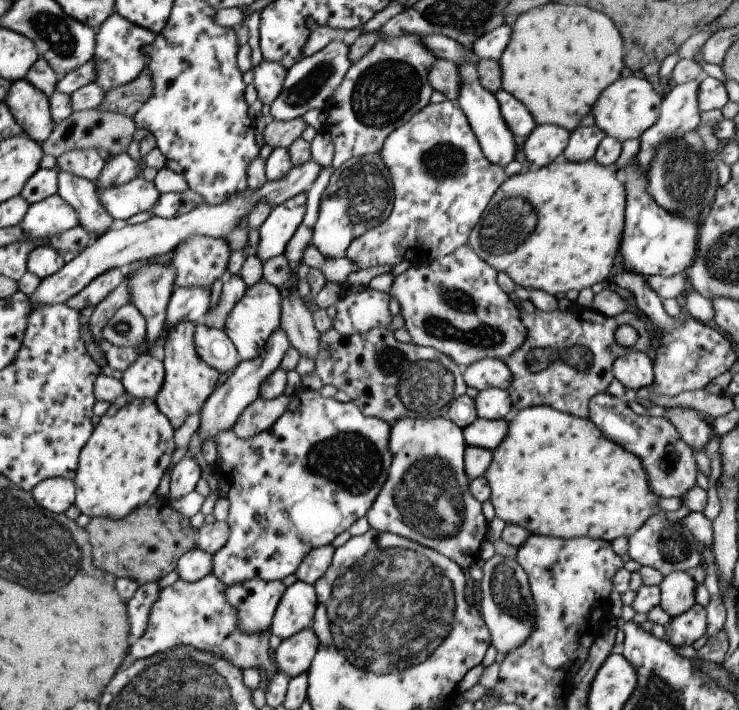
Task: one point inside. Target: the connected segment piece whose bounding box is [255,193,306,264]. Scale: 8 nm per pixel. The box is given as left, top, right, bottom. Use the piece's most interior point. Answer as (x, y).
(282, 221)

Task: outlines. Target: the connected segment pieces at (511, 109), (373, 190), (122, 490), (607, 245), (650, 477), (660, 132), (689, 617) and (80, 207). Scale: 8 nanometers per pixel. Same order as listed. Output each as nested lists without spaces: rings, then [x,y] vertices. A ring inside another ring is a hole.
[[[502,89],[493,94],[499,106],[501,118],[513,136],[527,138],[536,124],[531,114],[511,94]]]
[[[378,155],[353,156],[331,176],[331,187],[322,193],[317,219],[311,232],[311,243],[322,256],[337,258],[349,244],[379,226],[390,214],[393,188],[389,172]],[[381,194],[381,196],[379,196]]]
[[[123,392],[121,396],[117,396],[117,398],[109,404],[109,408],[107,408],[105,414],[100,417],[99,422],[97,422],[97,426],[93,428],[91,436],[89,436],[89,439],[85,442],[85,445],[79,452],[77,469],[75,477],[72,481],[74,486],[74,506],[77,508],[77,511],[89,518],[109,518],[111,520],[121,520],[121,518],[125,518],[131,510],[135,510],[135,508],[138,508],[141,504],[148,502],[151,499],[151,496],[154,495],[159,484],[159,480],[161,480],[161,476],[163,476],[164,471],[170,464],[171,456],[175,448],[173,435],[174,429],[167,421],[167,418],[165,418],[165,416],[157,410],[154,400],[139,400],[139,398],[129,396],[127,392]]]
[[[559,154],[549,165],[535,172],[507,177],[471,230],[467,244],[488,266],[507,274],[515,285],[526,291],[543,290],[551,296],[568,290],[580,291],[608,278],[620,248],[625,204],[624,182],[614,166],[601,166],[593,158],[573,163]]]
[[[601,392],[595,394],[592,398],[589,398],[589,403],[587,404],[587,418],[588,420],[602,433],[602,436],[617,444],[620,448],[626,450],[630,454],[637,457],[637,460],[643,466],[643,472],[645,472],[647,486],[649,490],[659,498],[673,498],[681,497],[683,494],[687,494],[687,490],[691,486],[696,484],[697,476],[697,464],[695,464],[695,459],[691,448],[681,440],[675,426],[666,420],[665,417],[646,417],[637,416],[626,404],[624,397],[615,398],[607,392]]]
[[[698,77],[691,80],[691,82],[675,85],[672,90],[669,90],[661,100],[660,114],[657,121],[639,136],[639,150],[635,154],[635,160],[637,160],[637,168],[641,170],[641,174],[645,178],[649,177],[649,164],[651,164],[659,144],[663,144],[663,142],[667,142],[671,138],[681,137],[685,132],[691,132],[698,126],[700,111],[697,105],[697,88],[700,82],[701,77]]]
[[[693,604],[683,614],[670,618],[663,628],[663,640],[673,648],[691,646],[695,640],[706,634],[706,625],[704,608],[699,604]]]
[[[56,169],[56,171],[56,194],[75,210],[79,225],[83,229],[90,235],[103,235],[110,228],[112,218],[101,208],[101,202],[95,196],[94,182],[63,172],[63,170]]]

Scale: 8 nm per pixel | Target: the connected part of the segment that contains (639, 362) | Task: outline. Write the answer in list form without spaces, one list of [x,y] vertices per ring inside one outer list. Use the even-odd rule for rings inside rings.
[[[629,350],[611,364],[612,376],[619,381],[625,390],[637,391],[653,383],[652,355]]]

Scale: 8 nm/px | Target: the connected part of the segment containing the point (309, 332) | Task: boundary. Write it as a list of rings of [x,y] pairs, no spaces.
[[[297,293],[281,297],[278,328],[285,332],[290,347],[295,348],[300,356],[315,359],[319,350],[319,334],[313,325],[312,312]]]

